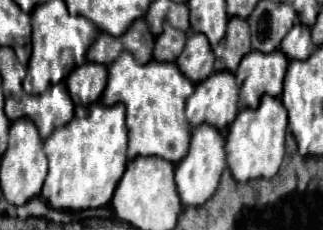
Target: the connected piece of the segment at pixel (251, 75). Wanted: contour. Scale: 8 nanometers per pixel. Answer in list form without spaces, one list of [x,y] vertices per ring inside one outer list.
[[[261,51],[247,53],[239,69],[235,71],[237,83],[239,83],[239,107],[257,107],[259,99],[263,95],[279,97],[283,91],[283,79],[287,73],[289,59],[283,55],[283,51],[273,51],[263,55]]]

